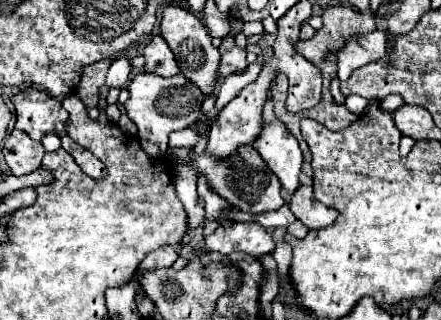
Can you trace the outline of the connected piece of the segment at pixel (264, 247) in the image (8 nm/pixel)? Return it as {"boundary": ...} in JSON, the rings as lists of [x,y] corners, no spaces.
{"boundary":[[[235,222],[229,228],[219,226],[205,238],[205,246],[209,252],[221,252],[225,256],[229,256],[229,252],[245,252],[257,258],[275,248],[271,236],[259,222]]]}

